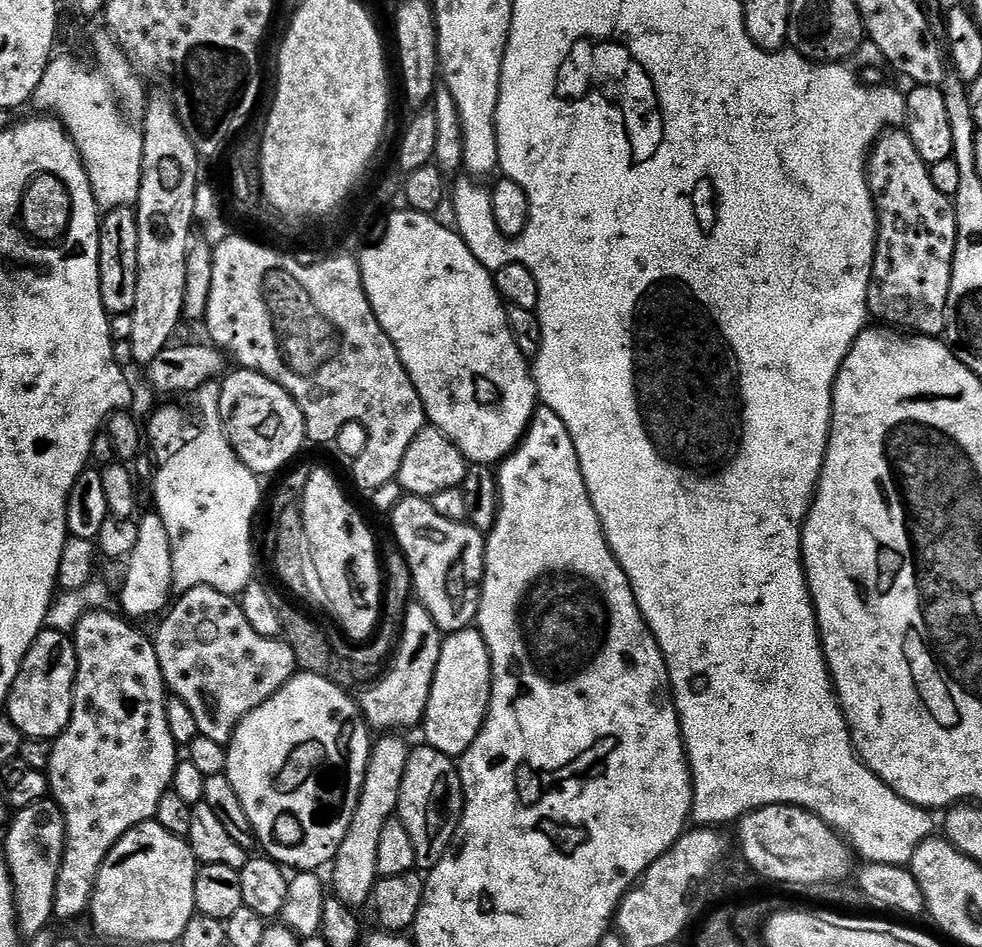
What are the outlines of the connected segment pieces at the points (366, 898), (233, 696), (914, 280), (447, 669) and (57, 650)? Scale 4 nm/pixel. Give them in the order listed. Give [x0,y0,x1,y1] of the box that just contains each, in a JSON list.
[[330,734,410,910],[154,588,298,745],[868,130,958,337],[422,627,492,758],[6,627,77,742]]

